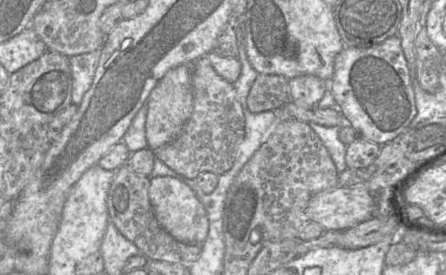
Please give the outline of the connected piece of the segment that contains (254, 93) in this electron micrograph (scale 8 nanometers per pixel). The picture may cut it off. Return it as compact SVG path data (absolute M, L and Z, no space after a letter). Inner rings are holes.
M259 73L247 98L249 111L276 110L292 101L288 82L284 76Z

